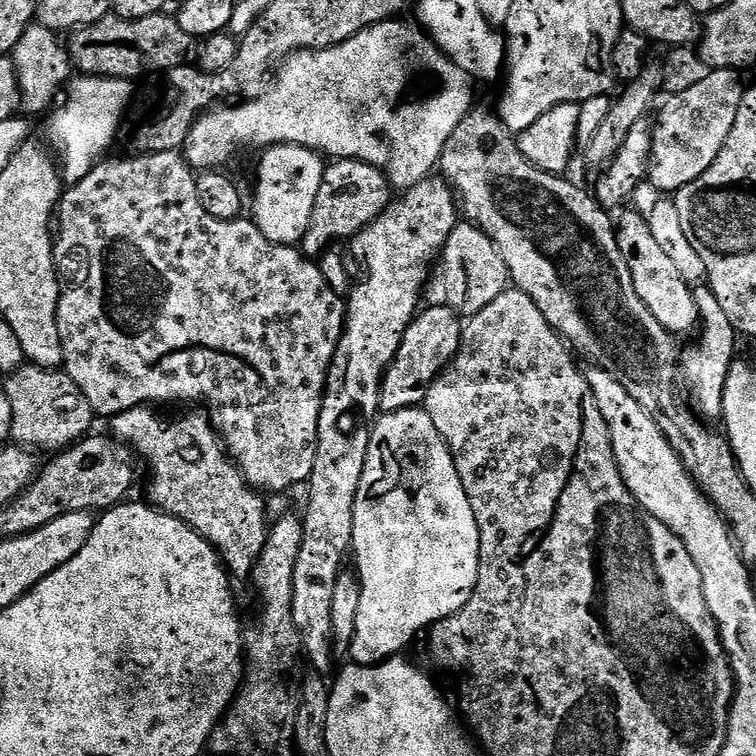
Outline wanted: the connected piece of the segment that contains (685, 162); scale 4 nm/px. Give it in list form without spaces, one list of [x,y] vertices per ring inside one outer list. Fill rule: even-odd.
[[[714,68],[696,86],[667,97],[668,101],[654,119],[647,175],[650,184],[652,180],[654,187],[664,191],[661,193],[679,192],[714,166],[718,154],[722,154],[722,146],[726,146],[726,138],[730,138],[730,130],[734,130],[734,118],[738,118],[742,106],[746,84],[740,81],[740,76],[734,68]]]

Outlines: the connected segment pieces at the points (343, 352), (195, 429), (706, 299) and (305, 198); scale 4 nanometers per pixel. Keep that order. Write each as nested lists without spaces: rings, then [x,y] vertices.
[[[433,174],[425,177],[424,180],[413,185],[412,188],[403,189],[402,194],[391,201],[388,207],[380,216],[374,217],[370,223],[355,236],[351,237],[352,256],[360,263],[360,268],[364,273],[360,276],[360,281],[351,285],[350,291],[346,296],[346,311],[344,313],[344,333],[340,336],[340,341],[336,347],[336,353],[332,359],[332,365],[328,371],[328,385],[324,387],[324,401],[322,402],[322,410],[318,418],[318,438],[316,439],[316,457],[314,458],[314,470],[312,478],[307,485],[308,488],[308,505],[302,511],[302,519],[304,529],[302,530],[302,546],[298,550],[298,558],[294,562],[294,606],[292,613],[294,614],[294,626],[298,626],[300,634],[300,643],[302,645],[303,655],[313,664],[315,671],[320,674],[328,674],[332,668],[332,656],[334,657],[334,645],[332,643],[332,631],[334,630],[333,619],[330,618],[330,609],[332,608],[334,599],[334,582],[338,582],[338,574],[342,570],[340,564],[344,560],[344,555],[349,555],[352,547],[352,531],[354,530],[354,502],[358,498],[358,486],[362,482],[362,470],[366,466],[366,454],[370,446],[370,438],[372,437],[372,425],[377,419],[380,412],[380,387],[384,381],[384,372],[392,364],[392,360],[402,346],[402,338],[406,334],[406,330],[412,324],[418,315],[420,304],[420,291],[424,288],[424,283],[428,280],[428,271],[432,268],[432,263],[437,263],[438,257],[443,253],[446,238],[450,238],[450,234],[456,228],[458,223],[458,196],[451,184],[444,179],[443,175]]]
[[[139,404],[138,406],[128,408],[126,411],[118,413],[116,416],[111,417],[110,420],[110,424],[112,424],[112,429],[110,429],[111,435],[115,437],[117,441],[131,446],[137,453],[139,453],[139,455],[141,452],[141,454],[144,455],[145,462],[148,463],[149,497],[147,496],[147,499],[161,511],[169,512],[172,516],[177,516],[180,520],[185,520],[185,522],[189,524],[191,528],[195,529],[196,532],[202,534],[203,536],[207,536],[208,541],[210,541],[212,544],[215,544],[216,551],[220,553],[221,561],[223,561],[229,573],[231,573],[233,577],[251,577],[254,566],[262,554],[262,546],[266,546],[266,538],[268,537],[268,530],[270,527],[270,513],[265,497],[261,495],[257,489],[253,488],[252,485],[249,484],[248,479],[244,477],[244,473],[241,471],[239,464],[237,464],[232,456],[230,456],[226,451],[226,445],[219,431],[217,431],[211,419],[209,419],[207,415],[180,416],[177,418],[177,420],[163,420],[163,418],[160,417],[159,414],[156,413],[152,408],[155,407],[149,406],[148,404]]]
[[[707,286],[700,287],[695,289],[694,295],[700,311],[704,333],[701,334],[697,344],[690,345],[688,349],[685,347],[681,351],[680,370],[683,383],[686,385],[687,395],[690,397],[691,407],[705,421],[716,422],[722,417],[722,390],[726,390],[726,374],[737,355],[736,339],[738,339],[738,333],[736,327],[730,322],[730,318],[726,318],[726,310],[722,310],[712,289]]]
[[[300,142],[274,144],[264,154],[256,172],[256,197],[250,200],[251,219],[276,244],[299,245],[308,229],[314,198],[318,198],[318,186],[322,186],[325,161],[319,151]]]

